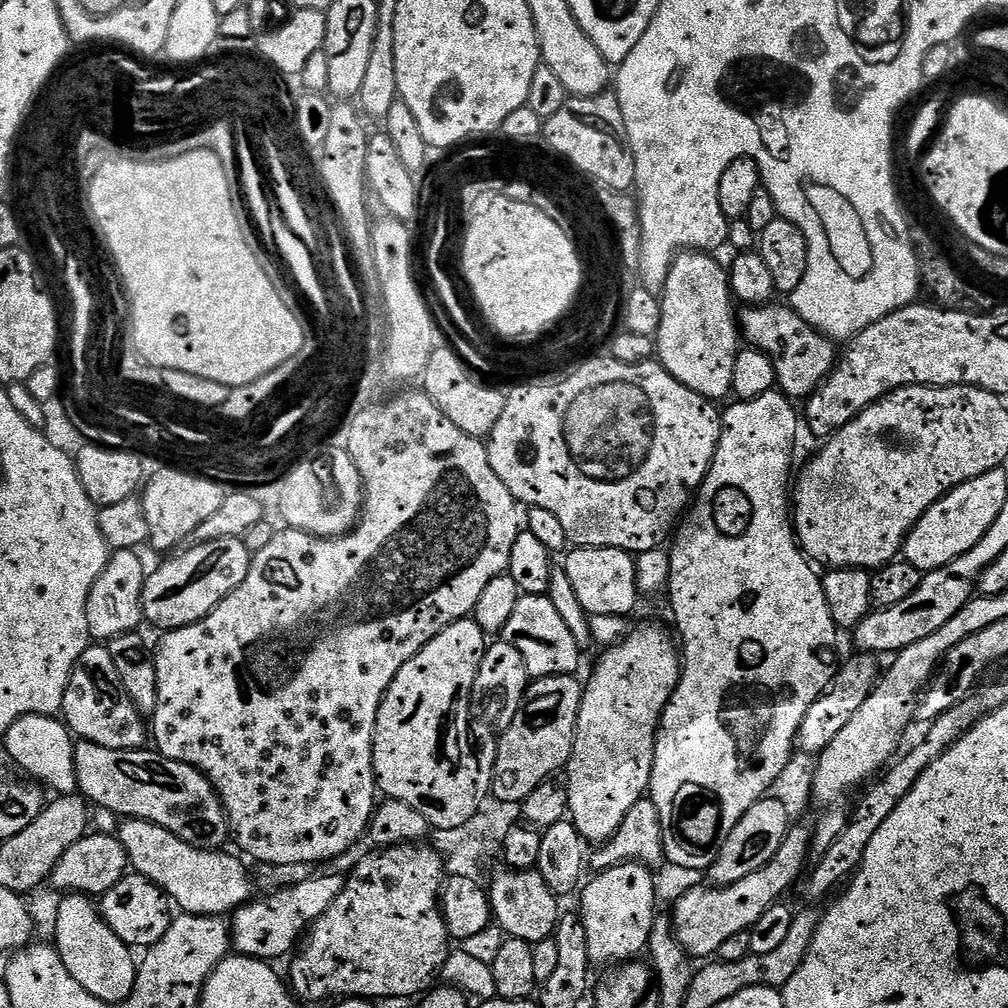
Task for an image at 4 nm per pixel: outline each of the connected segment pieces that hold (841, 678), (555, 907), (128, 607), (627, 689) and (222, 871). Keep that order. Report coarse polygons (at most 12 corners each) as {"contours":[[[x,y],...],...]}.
{"contours":[[[855,654],[806,710],[795,747],[819,754],[876,687],[877,657]],[[503,870],[487,889],[505,937],[553,939],[561,901],[538,870]],[[114,550],[86,602],[89,637],[107,642],[144,622],[148,575]],[[673,633],[605,647],[566,769],[573,826],[606,843],[652,782],[680,681]],[[149,820],[118,835],[131,871],[181,913],[223,917],[253,899],[228,850]]]}

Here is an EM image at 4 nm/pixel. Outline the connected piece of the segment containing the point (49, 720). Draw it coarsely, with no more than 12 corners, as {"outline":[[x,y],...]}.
{"outline":[[24,715],[2,744],[57,795],[77,791],[75,741],[57,717]]}

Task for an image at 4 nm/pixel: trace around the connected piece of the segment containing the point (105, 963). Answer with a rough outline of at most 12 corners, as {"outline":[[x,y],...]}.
{"outline":[[83,894],[56,908],[56,953],[94,998],[119,1006],[138,960]]}

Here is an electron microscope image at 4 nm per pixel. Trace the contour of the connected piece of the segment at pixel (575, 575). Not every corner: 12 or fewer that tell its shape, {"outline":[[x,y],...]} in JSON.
{"outline":[[573,547],[562,567],[589,616],[638,603],[633,553]]}

